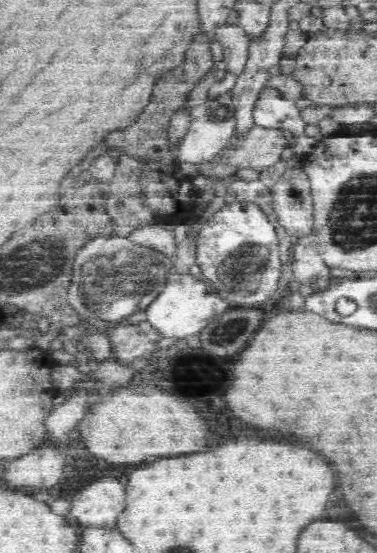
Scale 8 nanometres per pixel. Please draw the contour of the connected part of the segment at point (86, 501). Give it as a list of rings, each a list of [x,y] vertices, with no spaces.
[[[102,476],[90,484],[84,484],[71,500],[70,514],[78,518],[82,526],[86,524],[116,524],[118,514],[126,506],[126,486],[116,476]]]

